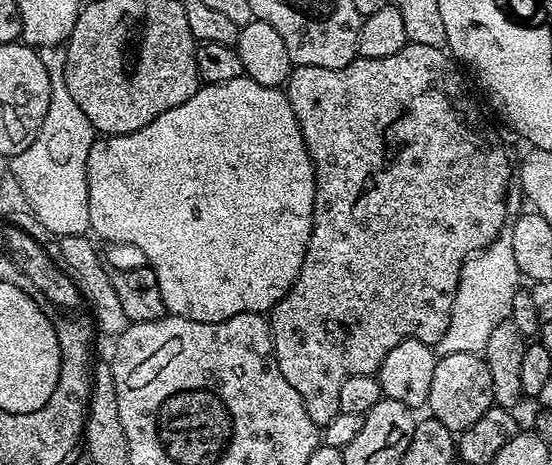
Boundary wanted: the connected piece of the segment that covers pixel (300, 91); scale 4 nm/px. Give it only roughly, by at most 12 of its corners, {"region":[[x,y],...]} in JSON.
{"region":[[442,48],[300,65],[309,419],[449,327],[507,149]]}

